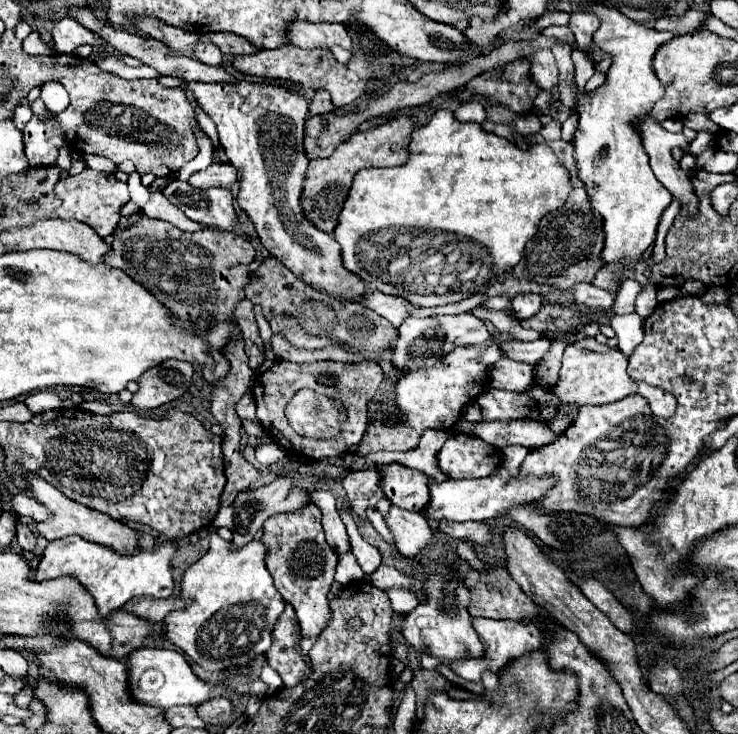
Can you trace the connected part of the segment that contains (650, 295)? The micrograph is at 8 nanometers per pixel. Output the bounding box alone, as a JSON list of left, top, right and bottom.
[633,262,659,319]

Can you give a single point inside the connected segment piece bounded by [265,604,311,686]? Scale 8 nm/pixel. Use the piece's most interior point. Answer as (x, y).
(283, 656)

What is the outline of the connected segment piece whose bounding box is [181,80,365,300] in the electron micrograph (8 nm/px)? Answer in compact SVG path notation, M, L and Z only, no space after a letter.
M245 80L239 82L239 86L189 82L181 88L189 88L195 94L197 106L217 124L221 146L225 148L229 162L239 170L241 190L237 202L253 220L259 240L269 254L313 288L359 300L365 284L359 276L345 270L341 246L331 234L317 230L303 214L301 196L309 166L303 148L305 120L309 116L307 98L281 86L251 84Z

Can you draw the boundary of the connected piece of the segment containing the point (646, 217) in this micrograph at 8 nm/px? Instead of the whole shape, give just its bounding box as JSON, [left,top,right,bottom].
[571,4,671,270]

